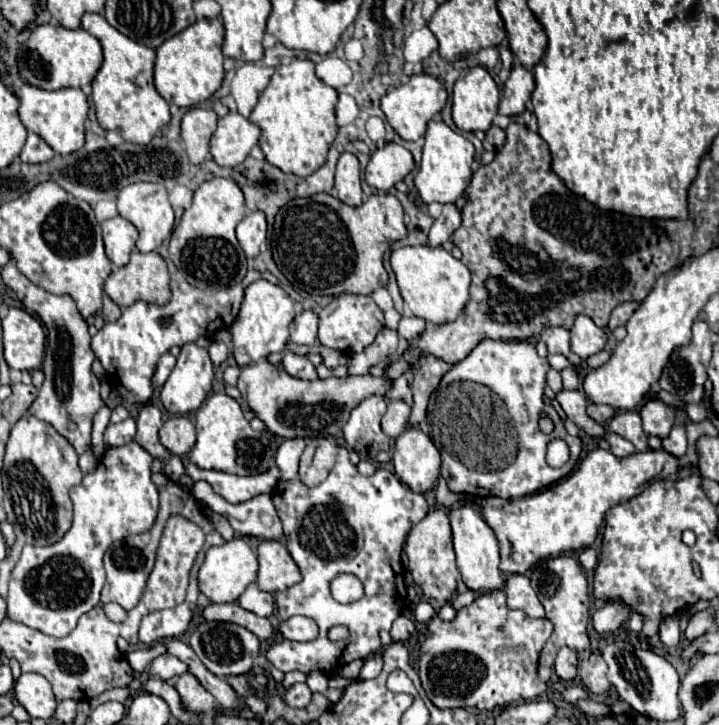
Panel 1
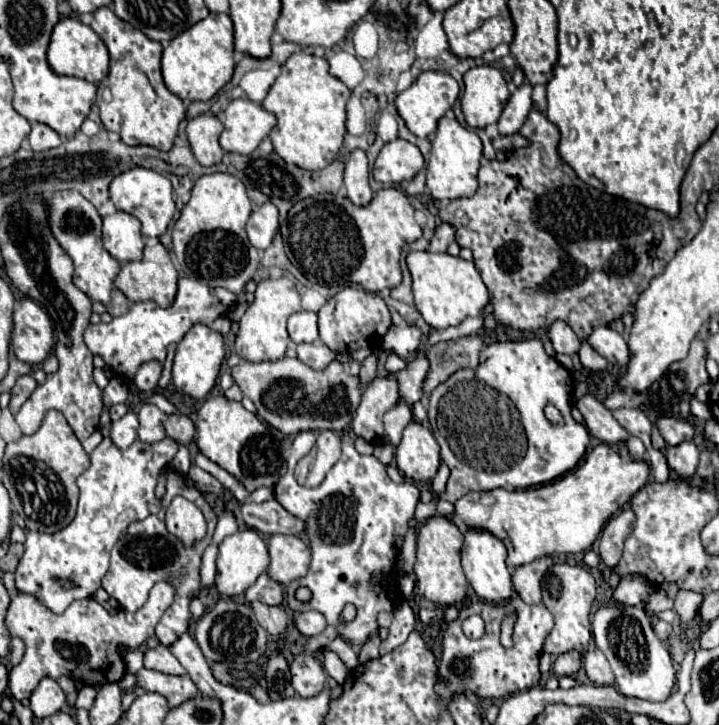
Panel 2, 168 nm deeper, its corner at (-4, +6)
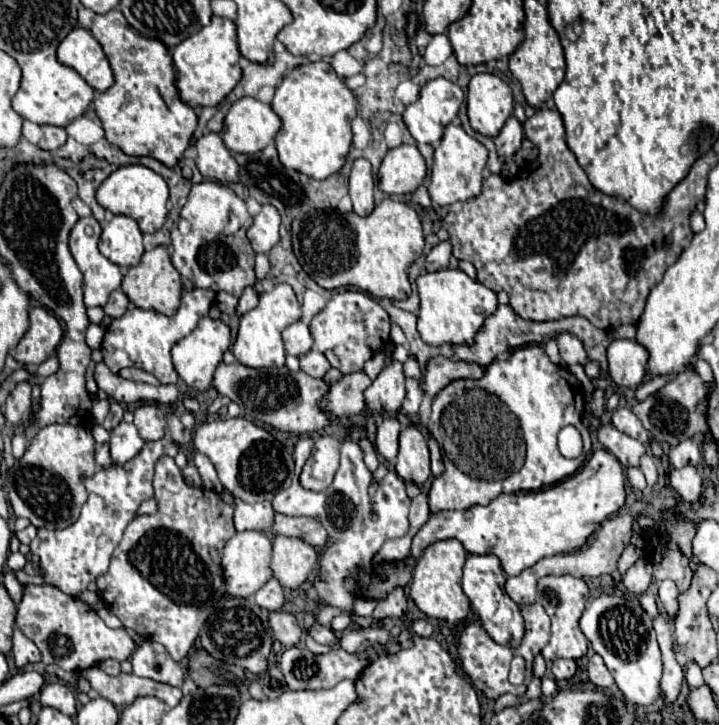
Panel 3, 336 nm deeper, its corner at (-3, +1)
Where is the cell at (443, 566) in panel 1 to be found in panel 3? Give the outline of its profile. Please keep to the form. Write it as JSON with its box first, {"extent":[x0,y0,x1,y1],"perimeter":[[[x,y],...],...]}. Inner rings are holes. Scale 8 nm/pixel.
{"extent":[410,539,470,623],"perimeter":[[[444,539],[428,545],[422,557],[416,561],[414,577],[410,583],[410,597],[428,617],[444,619],[448,623],[460,623],[470,611],[470,599],[462,591],[462,567],[466,563],[466,549],[456,539]]]}

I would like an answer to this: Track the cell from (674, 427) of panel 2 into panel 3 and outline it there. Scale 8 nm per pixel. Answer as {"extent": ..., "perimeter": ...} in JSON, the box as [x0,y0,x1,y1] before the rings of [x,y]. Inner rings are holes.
{"extent":[670,439,702,467],"perimeter":[[[690,439],[690,441],[680,441],[678,445],[670,447],[670,463],[674,467],[684,467],[684,465],[700,465],[702,463],[702,455],[700,455],[700,447]]]}

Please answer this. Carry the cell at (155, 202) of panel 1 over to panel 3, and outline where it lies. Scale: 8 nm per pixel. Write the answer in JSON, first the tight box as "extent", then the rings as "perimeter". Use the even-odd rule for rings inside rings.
{"extent":[96,165,168,233],"perimeter":[[[128,165],[128,167],[116,169],[100,185],[96,199],[104,209],[112,211],[114,215],[128,215],[128,217],[136,219],[142,233],[156,233],[168,217],[168,207],[166,207],[168,185],[158,173],[154,173],[152,169],[148,169],[144,165]]]}

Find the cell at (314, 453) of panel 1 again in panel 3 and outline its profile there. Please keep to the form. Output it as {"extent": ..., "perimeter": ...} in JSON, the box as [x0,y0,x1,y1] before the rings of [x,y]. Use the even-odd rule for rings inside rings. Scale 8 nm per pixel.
{"extent":[300,435,340,491],"perimeter":[[[332,435],[316,437],[314,451],[300,473],[300,485],[310,491],[326,489],[332,483],[334,473],[338,469],[338,451],[340,441],[336,437]]]}

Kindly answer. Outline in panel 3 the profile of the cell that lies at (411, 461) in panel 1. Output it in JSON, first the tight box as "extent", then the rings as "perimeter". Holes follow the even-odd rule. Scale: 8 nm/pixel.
{"extent":[396,425,430,485],"perimeter":[[[408,425],[400,433],[400,451],[396,457],[396,473],[404,481],[422,485],[430,477],[430,453],[424,435],[416,425]]]}

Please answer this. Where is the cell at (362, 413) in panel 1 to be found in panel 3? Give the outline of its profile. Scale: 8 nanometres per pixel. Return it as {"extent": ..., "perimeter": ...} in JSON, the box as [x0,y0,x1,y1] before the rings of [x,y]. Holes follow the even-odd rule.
{"extent":[366,363,406,415],"perimeter":[[[388,363],[366,389],[366,409],[372,415],[394,415],[406,397],[402,363]]]}

